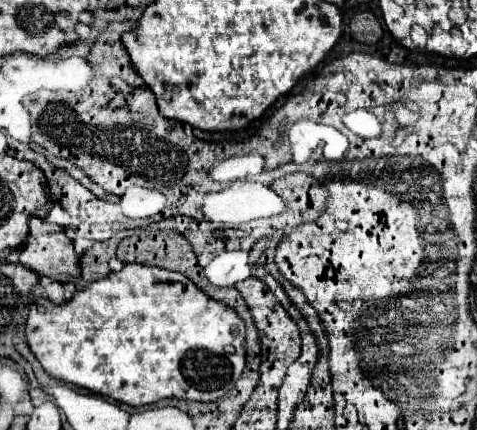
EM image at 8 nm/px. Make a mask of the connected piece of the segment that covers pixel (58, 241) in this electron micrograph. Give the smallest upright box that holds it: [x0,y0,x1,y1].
[19,216,81,282]

